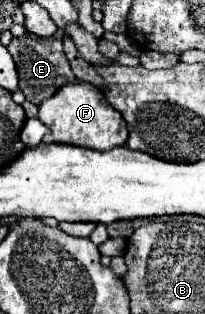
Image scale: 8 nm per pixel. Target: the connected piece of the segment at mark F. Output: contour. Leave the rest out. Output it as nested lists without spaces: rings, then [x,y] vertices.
[[[83,80],[61,86],[49,100],[43,100],[43,104],[39,104],[39,120],[49,128],[49,134],[43,136],[43,142],[73,144],[103,152],[123,146],[129,136],[123,116],[105,100],[99,88]]]

